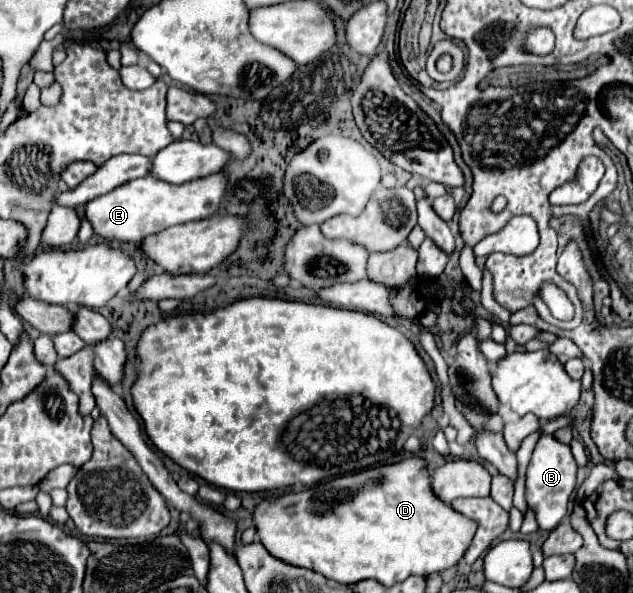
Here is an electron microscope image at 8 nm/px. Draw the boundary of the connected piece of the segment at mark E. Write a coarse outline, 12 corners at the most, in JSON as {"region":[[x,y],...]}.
{"region":[[224,173],[132,179],[84,205],[106,241],[138,241],[218,211]]}

